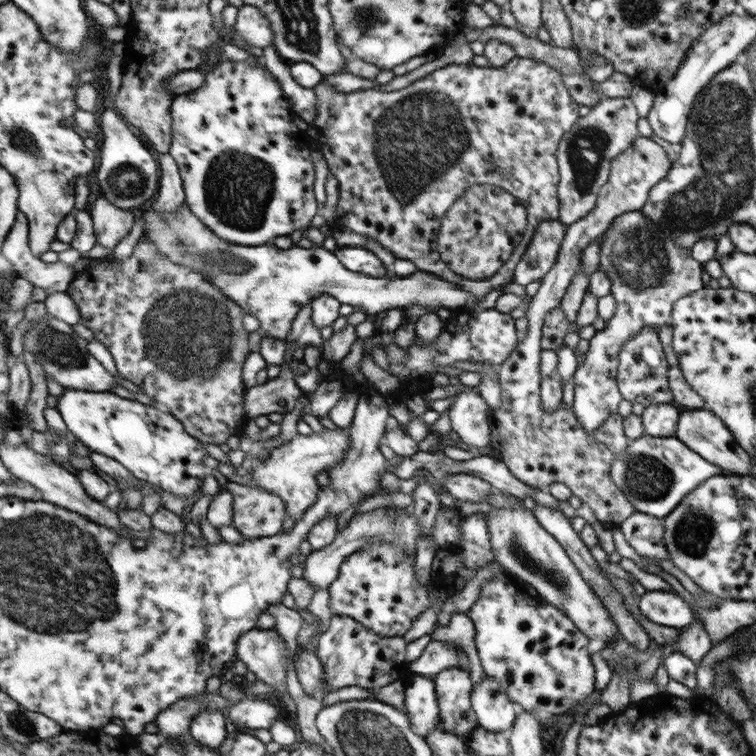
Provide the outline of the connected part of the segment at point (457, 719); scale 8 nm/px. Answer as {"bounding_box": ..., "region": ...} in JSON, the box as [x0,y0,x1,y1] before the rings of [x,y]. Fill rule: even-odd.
{"bounding_box":[434,667,480,740],"region":[[[458,667],[440,671],[434,678],[434,686],[442,730],[464,740],[480,727],[479,720],[471,704],[474,684],[470,672]]]}

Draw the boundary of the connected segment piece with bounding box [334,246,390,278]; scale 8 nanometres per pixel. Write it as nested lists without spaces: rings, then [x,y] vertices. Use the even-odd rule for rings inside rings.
[[[338,246],[334,254],[351,272],[360,272],[372,278],[390,276],[381,261],[370,250],[358,246]]]

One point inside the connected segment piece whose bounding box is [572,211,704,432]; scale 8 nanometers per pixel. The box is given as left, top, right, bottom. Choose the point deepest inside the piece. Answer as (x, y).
(649, 272)

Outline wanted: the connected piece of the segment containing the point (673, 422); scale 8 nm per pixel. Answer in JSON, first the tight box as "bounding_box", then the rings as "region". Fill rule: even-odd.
{"bounding_box":[641,403,680,437],"region":[[[672,403],[647,406],[641,416],[645,434],[655,437],[674,437],[680,414],[680,408]]]}

